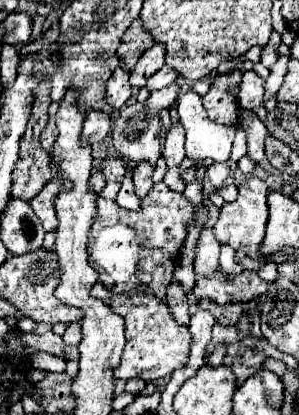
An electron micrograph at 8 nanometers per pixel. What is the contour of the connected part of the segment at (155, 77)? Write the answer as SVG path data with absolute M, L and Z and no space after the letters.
M164 64L156 74L152 74L152 76L148 78L146 90L148 90L148 92L152 92L152 90L160 90L160 88L168 86L170 82L174 82L178 76L180 76L180 74L176 74L176 70L172 70L170 66Z

